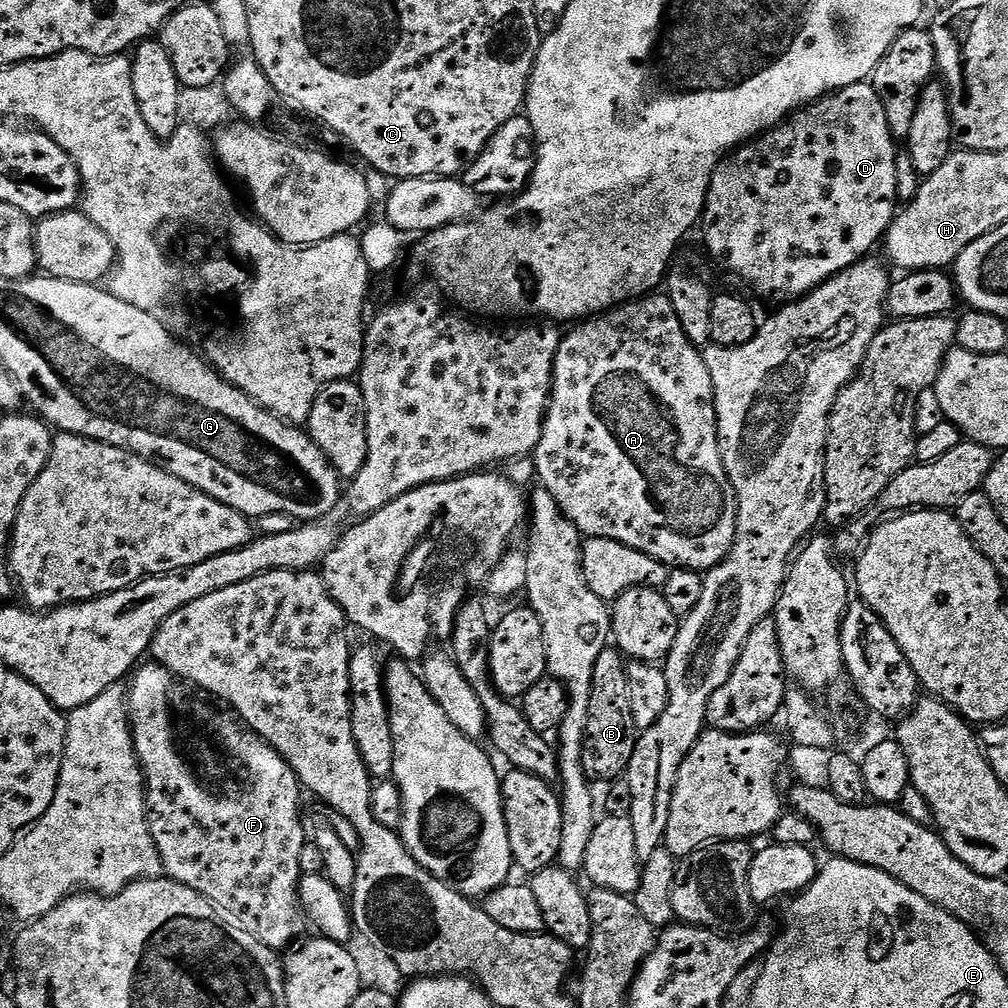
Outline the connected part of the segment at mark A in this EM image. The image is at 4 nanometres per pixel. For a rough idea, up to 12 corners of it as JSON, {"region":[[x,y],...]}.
{"region":[[667,295],[561,339],[536,476],[585,537],[736,541],[710,370]]}

